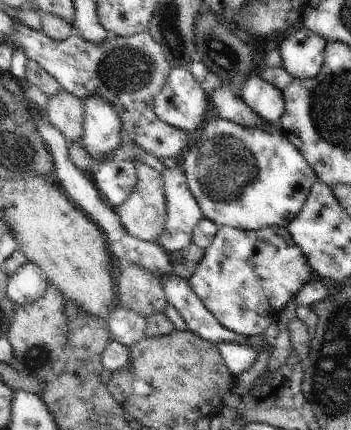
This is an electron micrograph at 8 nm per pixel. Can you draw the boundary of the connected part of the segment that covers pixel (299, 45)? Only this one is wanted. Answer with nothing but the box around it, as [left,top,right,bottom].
[279,27,326,79]

